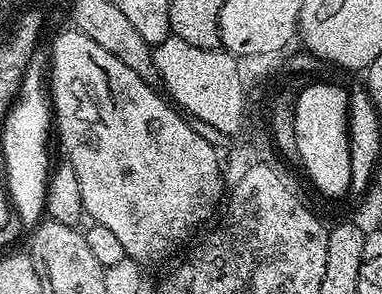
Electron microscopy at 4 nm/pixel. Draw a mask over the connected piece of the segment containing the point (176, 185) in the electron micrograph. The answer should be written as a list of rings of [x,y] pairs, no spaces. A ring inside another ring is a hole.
[[[67,27],[54,34],[49,78],[53,125],[57,131],[59,128],[59,141],[63,144],[64,151],[67,152],[66,164],[71,165],[73,171],[77,171],[77,179],[81,183],[83,212],[88,218],[91,217],[90,220],[94,224],[109,227],[109,231],[113,231],[113,235],[117,235],[121,247],[125,247],[127,256],[140,263],[165,260],[198,225],[203,225],[211,216],[213,216],[212,218],[216,216],[225,197],[223,177],[219,174],[221,172],[219,156],[215,153],[214,147],[205,139],[201,139],[201,135],[197,135],[194,124],[160,90],[159,94],[150,85],[151,83],[148,78],[137,75],[137,71],[125,67],[125,63],[121,63],[121,59],[117,59],[117,55],[112,55],[110,51],[105,51],[105,47],[93,43],[93,39],[89,39],[89,35],[85,35],[81,30]]]

